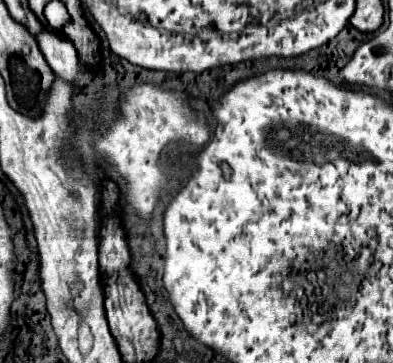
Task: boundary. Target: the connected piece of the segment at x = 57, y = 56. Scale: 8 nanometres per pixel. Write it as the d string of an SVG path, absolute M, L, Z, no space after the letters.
M43 30L41 40L37 40L37 42L39 42L39 48L41 48L47 64L51 66L51 70L61 80L65 80L67 84L73 86L77 82L81 68L79 68L77 50L73 48L71 40L63 38L51 30Z

